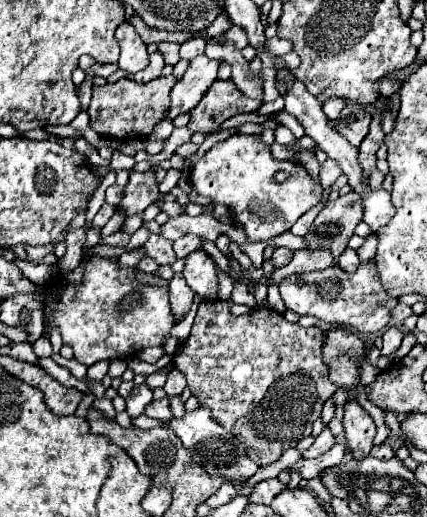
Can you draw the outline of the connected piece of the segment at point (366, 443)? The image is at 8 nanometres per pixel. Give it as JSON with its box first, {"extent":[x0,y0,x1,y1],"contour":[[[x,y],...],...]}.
{"extent":[342,400,376,460],"contour":[[[352,400],[344,408],[342,426],[344,426],[346,448],[350,450],[352,460],[364,460],[372,450],[372,440],[376,434],[374,420],[364,408],[360,408],[356,400]]]}

